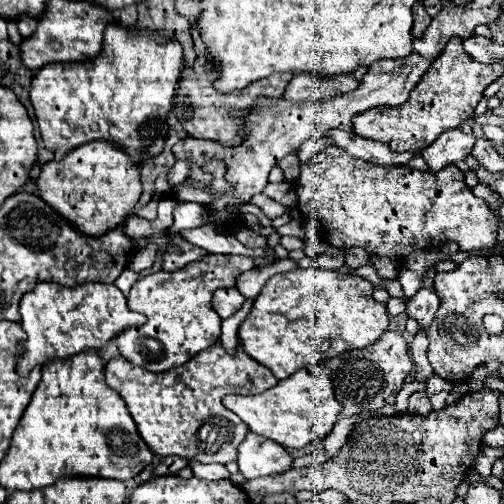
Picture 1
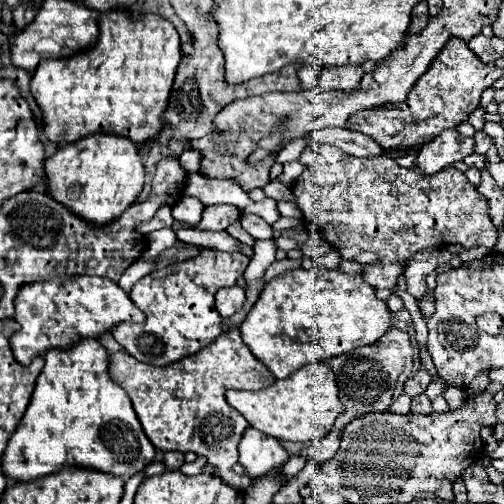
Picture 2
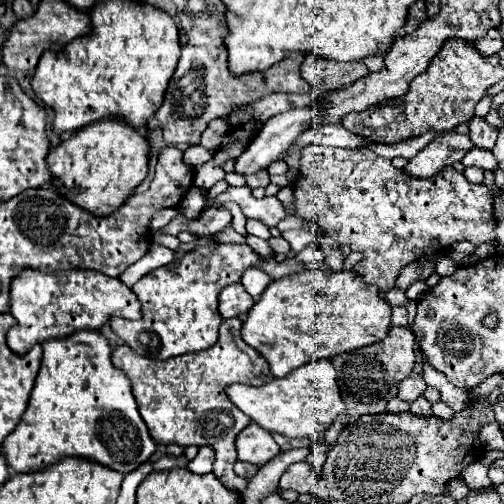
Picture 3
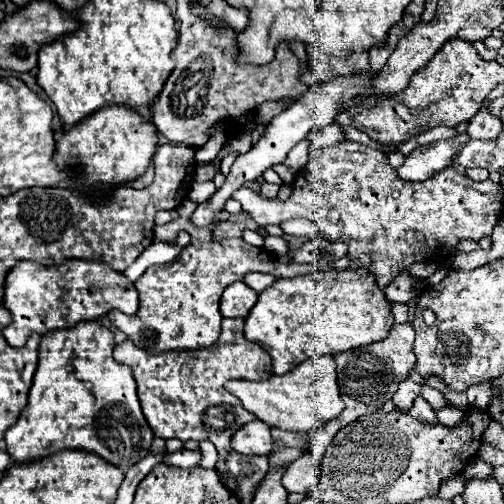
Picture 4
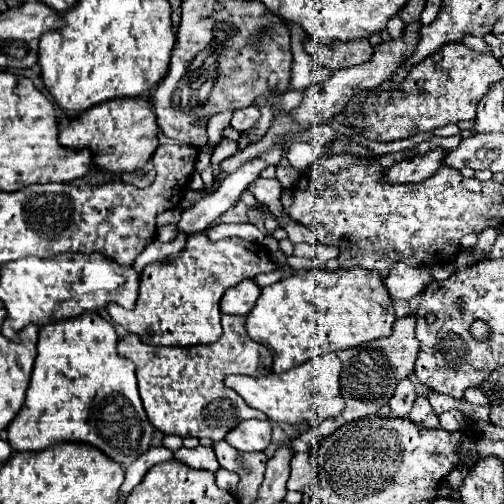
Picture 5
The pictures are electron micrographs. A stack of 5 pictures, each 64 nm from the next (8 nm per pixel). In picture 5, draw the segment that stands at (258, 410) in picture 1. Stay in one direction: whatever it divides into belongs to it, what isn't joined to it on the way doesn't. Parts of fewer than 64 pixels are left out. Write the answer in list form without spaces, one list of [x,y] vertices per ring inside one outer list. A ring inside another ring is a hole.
[[[324,354],[282,374],[270,372],[260,378],[230,374],[224,384],[236,390],[248,402],[248,406],[262,410],[270,420],[280,424],[298,424],[302,420],[310,420],[316,426],[318,422],[340,414],[344,408],[344,400],[340,396],[340,366],[342,364],[336,354]]]

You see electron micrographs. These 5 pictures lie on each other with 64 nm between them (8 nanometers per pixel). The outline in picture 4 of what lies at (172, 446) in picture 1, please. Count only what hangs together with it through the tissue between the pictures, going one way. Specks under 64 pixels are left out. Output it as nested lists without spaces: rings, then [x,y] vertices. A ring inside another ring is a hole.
[[[224,318],[220,340],[208,348],[198,350],[168,350],[162,354],[148,354],[146,350],[134,346],[130,338],[114,348],[114,358],[132,368],[138,384],[138,398],[142,412],[154,432],[160,438],[180,438],[180,440],[210,440],[218,448],[218,472],[228,476],[228,488],[236,490],[236,480],[226,472],[224,456],[230,450],[228,442],[232,434],[246,422],[256,420],[254,414],[246,412],[242,402],[224,388],[226,378],[246,378],[264,380],[272,374],[270,354],[260,346],[244,338],[242,318]]]

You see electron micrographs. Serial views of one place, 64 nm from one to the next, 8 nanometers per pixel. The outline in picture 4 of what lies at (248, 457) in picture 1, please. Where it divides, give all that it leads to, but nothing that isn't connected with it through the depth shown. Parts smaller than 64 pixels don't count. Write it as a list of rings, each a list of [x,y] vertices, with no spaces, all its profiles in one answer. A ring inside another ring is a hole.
[[[254,420],[238,428],[232,436],[232,448],[240,454],[270,454],[272,450],[272,436],[270,426]]]

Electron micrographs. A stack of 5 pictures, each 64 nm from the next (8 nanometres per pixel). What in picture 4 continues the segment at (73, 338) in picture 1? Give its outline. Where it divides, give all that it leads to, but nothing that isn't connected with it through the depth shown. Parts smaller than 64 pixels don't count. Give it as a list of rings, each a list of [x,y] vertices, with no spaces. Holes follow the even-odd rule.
[[[70,258],[66,260],[66,270],[42,266],[34,260],[20,260],[18,266],[6,274],[2,304],[12,312],[12,324],[2,330],[4,338],[14,348],[20,348],[32,332],[46,334],[48,330],[68,328],[82,320],[100,318],[112,308],[134,314],[138,310],[138,290],[122,272],[116,272],[98,260]],[[60,280],[66,284],[58,284]]]

